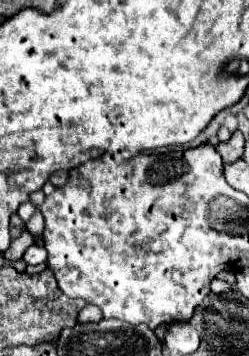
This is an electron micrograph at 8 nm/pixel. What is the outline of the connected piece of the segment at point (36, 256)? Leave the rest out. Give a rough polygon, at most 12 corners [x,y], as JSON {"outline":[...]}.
{"outline":[[32,244],[24,252],[26,264],[46,262],[46,250]]}

